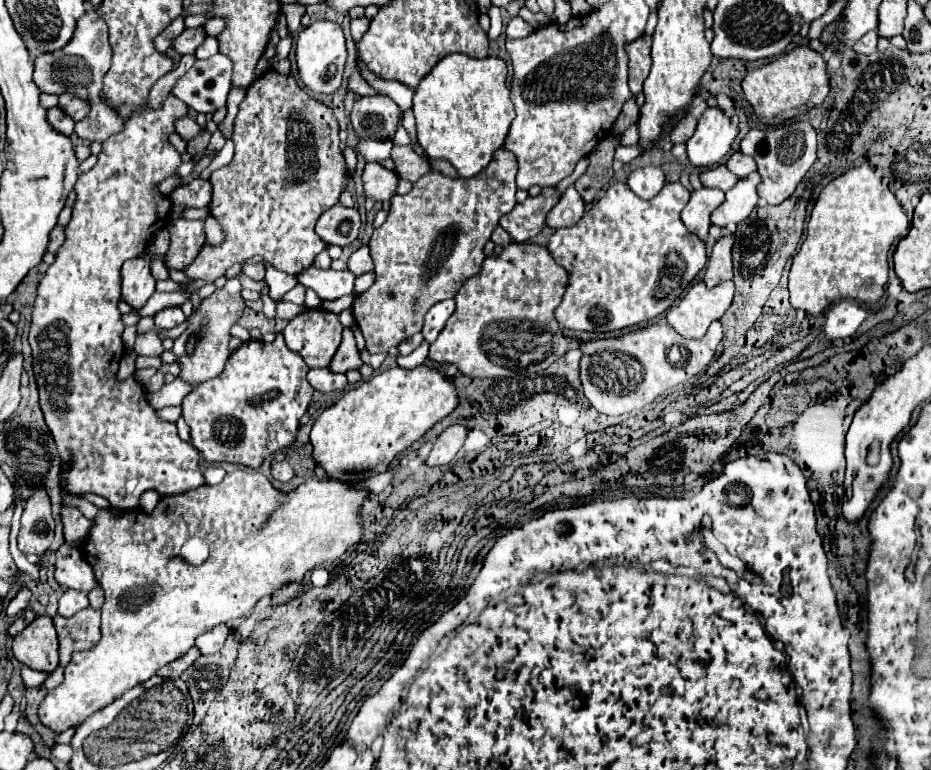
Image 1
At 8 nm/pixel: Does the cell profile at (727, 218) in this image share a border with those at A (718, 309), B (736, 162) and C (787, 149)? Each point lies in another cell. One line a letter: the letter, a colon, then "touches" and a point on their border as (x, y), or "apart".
A: apart
B: touches (748, 175)
C: touches (758, 185)

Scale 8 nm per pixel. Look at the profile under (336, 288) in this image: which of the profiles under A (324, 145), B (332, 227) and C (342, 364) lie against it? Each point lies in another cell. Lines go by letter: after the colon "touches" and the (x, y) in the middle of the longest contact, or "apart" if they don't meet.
A: touches (305, 269)
B: apart
C: apart

